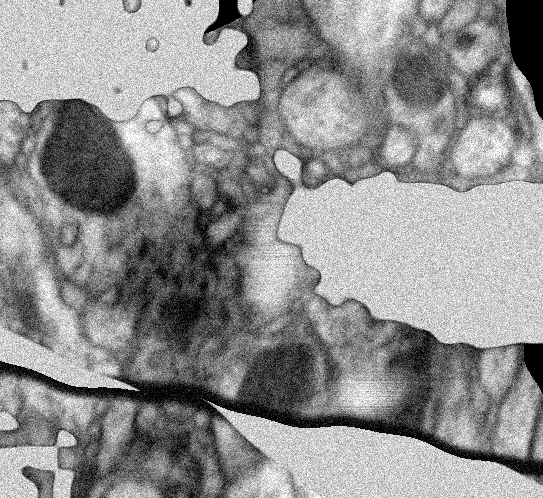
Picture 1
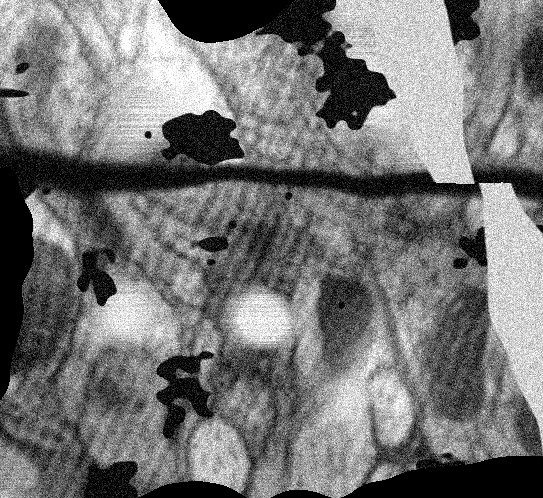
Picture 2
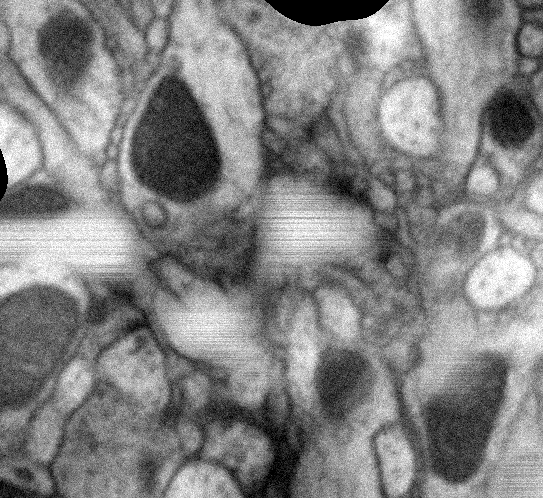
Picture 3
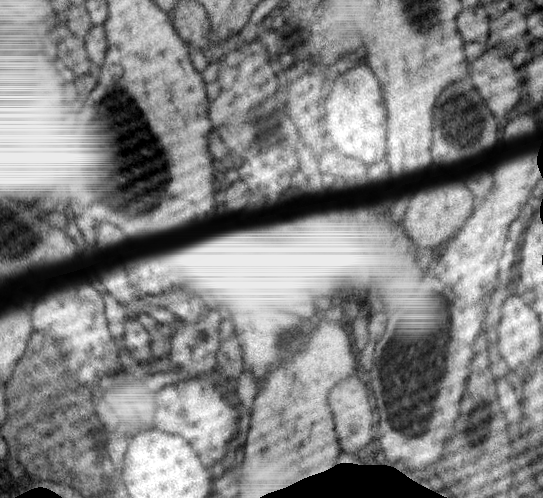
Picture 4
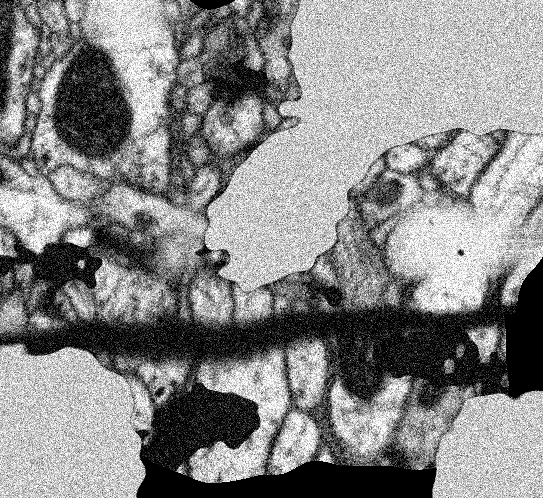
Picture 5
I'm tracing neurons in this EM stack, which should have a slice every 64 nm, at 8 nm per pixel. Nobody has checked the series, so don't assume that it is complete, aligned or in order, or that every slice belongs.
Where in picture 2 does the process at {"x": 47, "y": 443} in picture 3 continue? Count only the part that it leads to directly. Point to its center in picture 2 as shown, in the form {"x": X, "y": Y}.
{"x": 71, "y": 382}

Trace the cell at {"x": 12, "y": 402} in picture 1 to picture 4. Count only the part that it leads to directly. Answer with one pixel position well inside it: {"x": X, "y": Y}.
{"x": 12, "y": 327}

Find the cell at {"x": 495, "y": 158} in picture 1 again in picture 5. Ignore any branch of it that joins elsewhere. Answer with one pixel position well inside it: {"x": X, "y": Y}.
{"x": 456, "y": 166}

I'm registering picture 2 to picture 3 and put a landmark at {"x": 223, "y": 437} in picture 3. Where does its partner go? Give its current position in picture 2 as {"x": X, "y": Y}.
{"x": 231, "y": 392}

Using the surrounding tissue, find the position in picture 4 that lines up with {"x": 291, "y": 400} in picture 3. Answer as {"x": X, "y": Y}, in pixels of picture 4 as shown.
{"x": 244, "y": 365}

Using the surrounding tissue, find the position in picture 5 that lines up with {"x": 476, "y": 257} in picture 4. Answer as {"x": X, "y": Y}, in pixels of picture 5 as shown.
{"x": 452, "y": 305}

